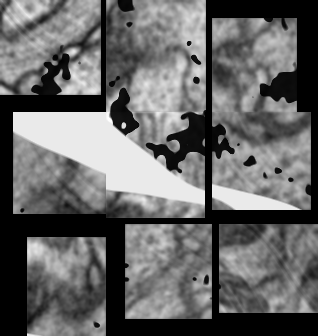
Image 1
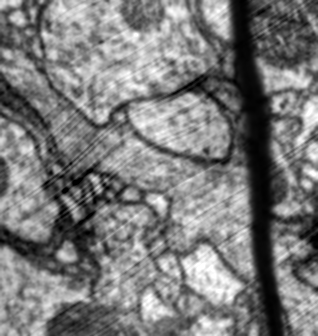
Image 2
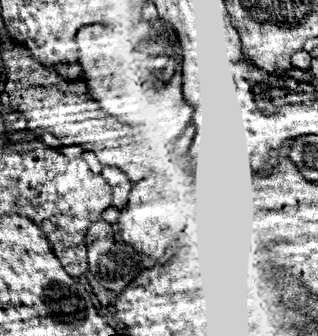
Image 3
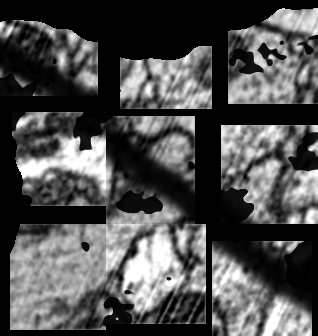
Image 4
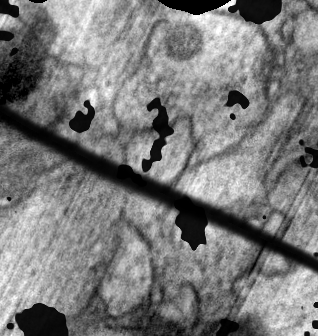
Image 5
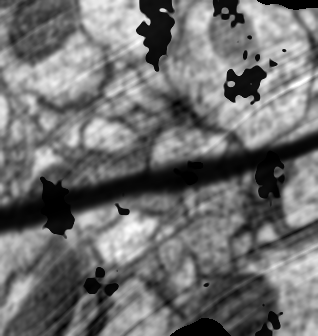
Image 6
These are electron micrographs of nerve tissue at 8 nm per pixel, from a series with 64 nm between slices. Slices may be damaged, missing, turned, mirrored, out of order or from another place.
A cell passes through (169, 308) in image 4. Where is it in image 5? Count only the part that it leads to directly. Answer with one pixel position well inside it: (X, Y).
(168, 325)

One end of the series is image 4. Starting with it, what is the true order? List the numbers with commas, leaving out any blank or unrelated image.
4, 3, 1, 5, 2, 6

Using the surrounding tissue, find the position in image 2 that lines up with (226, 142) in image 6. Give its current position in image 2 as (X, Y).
(130, 111)

